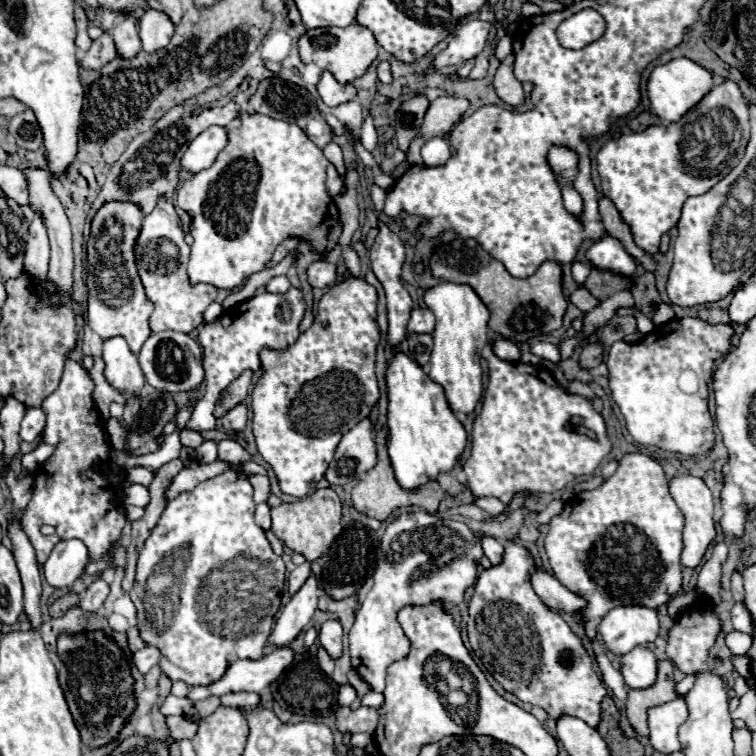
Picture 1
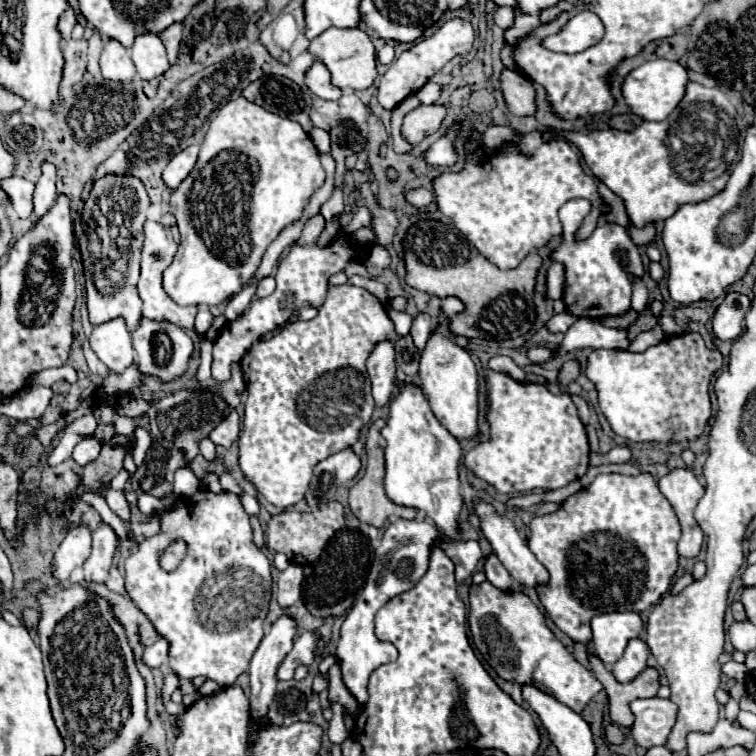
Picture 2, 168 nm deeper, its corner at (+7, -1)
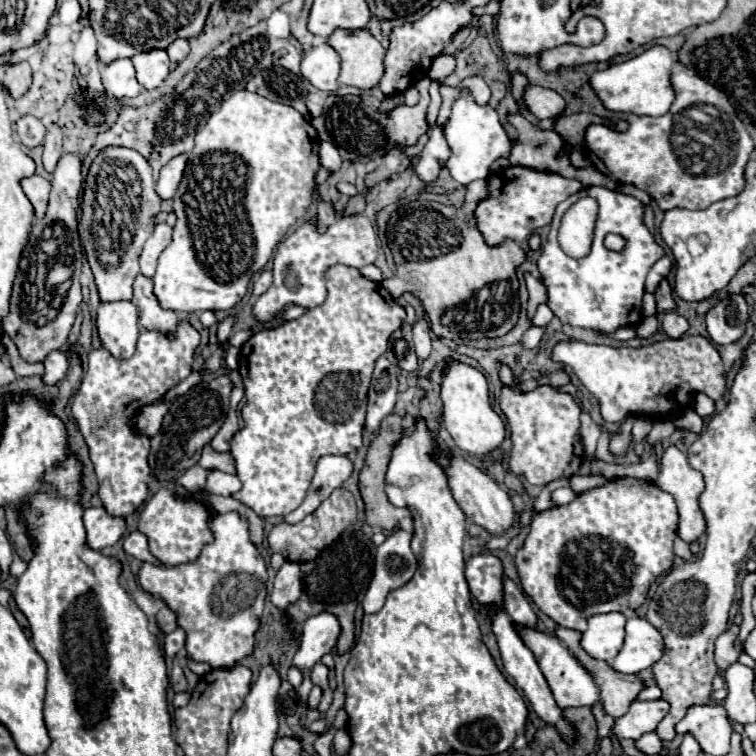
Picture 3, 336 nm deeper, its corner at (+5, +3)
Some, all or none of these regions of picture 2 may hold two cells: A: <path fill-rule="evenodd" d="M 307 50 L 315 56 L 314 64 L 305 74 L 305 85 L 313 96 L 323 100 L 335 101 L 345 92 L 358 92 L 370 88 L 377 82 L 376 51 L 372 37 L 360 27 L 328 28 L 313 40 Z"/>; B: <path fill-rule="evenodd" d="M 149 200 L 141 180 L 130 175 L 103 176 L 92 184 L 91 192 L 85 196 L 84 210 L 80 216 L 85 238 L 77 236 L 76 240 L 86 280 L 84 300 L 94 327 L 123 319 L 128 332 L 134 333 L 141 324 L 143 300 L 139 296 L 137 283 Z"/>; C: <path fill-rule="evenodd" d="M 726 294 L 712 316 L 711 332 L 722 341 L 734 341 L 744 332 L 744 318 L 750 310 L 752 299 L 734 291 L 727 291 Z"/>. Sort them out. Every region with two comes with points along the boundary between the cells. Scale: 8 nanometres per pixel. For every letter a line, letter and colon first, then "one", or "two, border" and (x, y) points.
A: two, border (316, 59), (328, 70), (331, 81), (345, 91)
B: one
C: one

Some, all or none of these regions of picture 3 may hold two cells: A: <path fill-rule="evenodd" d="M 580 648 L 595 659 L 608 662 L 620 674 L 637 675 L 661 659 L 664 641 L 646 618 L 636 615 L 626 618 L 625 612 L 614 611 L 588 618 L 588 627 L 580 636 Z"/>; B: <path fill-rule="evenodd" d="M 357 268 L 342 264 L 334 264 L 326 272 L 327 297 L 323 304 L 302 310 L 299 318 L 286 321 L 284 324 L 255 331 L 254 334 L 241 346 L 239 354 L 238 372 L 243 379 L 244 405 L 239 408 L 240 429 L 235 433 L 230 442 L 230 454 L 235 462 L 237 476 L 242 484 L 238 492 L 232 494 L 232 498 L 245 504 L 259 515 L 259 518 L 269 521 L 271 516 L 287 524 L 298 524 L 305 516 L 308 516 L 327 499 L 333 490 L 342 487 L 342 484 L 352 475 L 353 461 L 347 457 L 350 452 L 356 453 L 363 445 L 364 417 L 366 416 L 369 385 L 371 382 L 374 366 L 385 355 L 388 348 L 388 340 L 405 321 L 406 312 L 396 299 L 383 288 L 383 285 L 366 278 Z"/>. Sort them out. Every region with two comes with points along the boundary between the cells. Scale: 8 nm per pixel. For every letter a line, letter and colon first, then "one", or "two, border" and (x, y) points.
A: two, border (627, 618), (624, 623), (623, 643), (611, 661), (612, 664)
B: two, border (346, 455), (324, 455), (315, 464), (302, 501), (280, 519)

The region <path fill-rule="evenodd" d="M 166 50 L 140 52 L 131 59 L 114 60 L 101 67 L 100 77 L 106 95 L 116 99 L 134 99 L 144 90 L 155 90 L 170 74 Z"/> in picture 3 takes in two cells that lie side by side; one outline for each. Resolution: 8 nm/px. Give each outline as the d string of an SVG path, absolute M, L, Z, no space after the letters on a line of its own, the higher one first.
M166 50L140 52L131 58L136 79L144 90L155 90L163 85L170 74L170 59Z
M118 59L114 60L114 63L102 66L100 78L103 80L106 95L116 99L134 99L144 92L137 82L135 67L131 59Z

